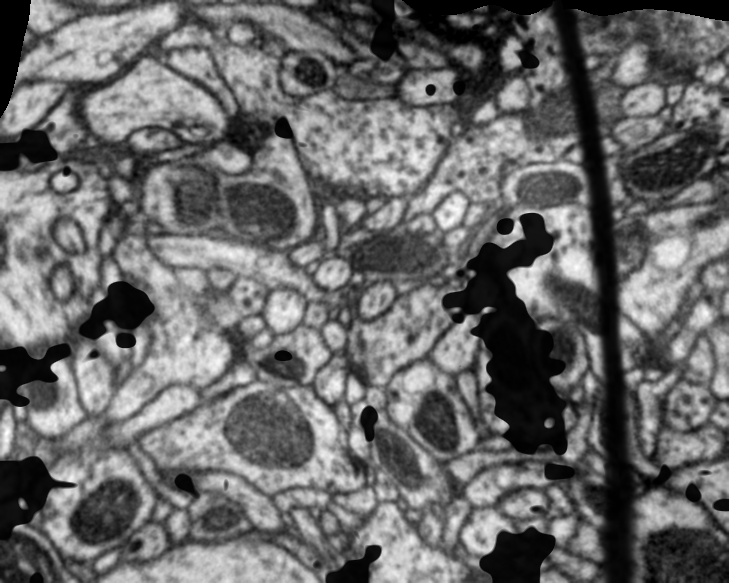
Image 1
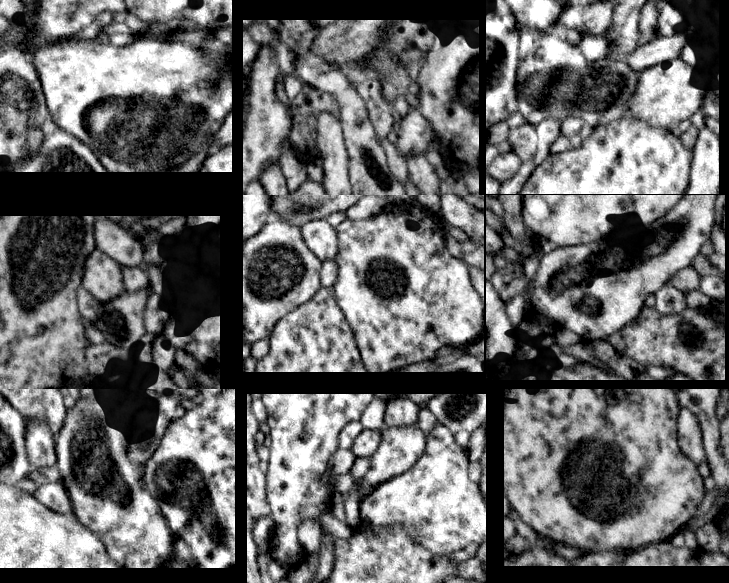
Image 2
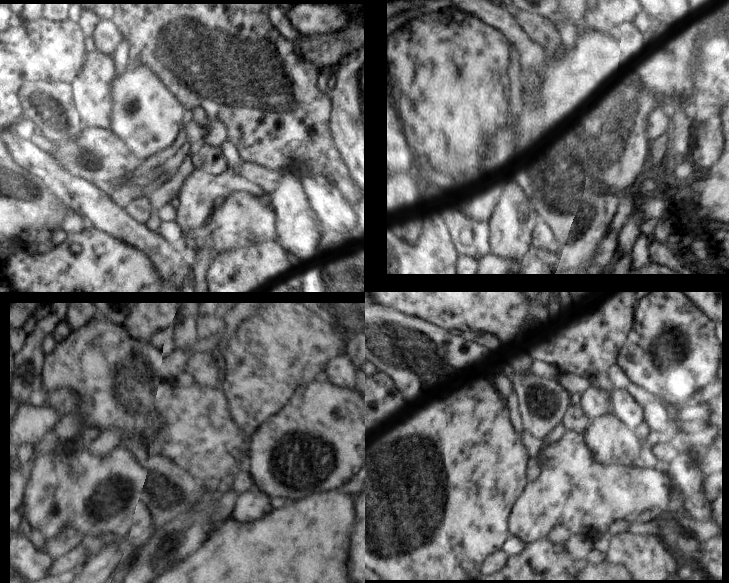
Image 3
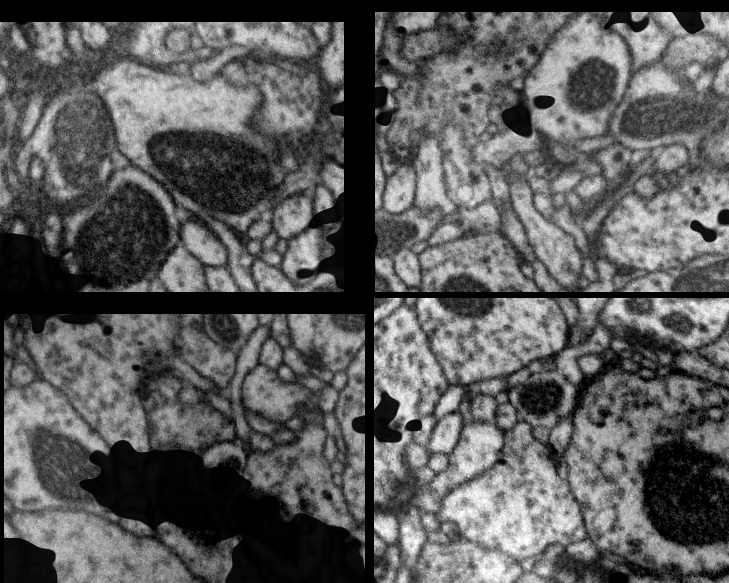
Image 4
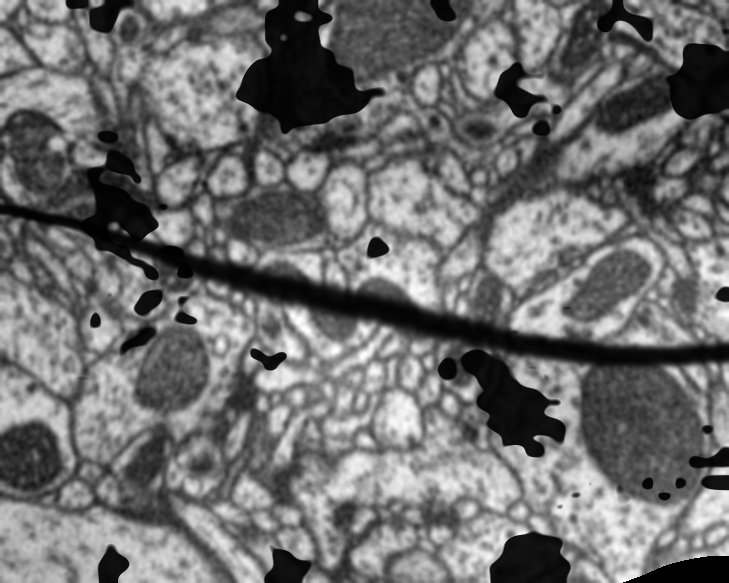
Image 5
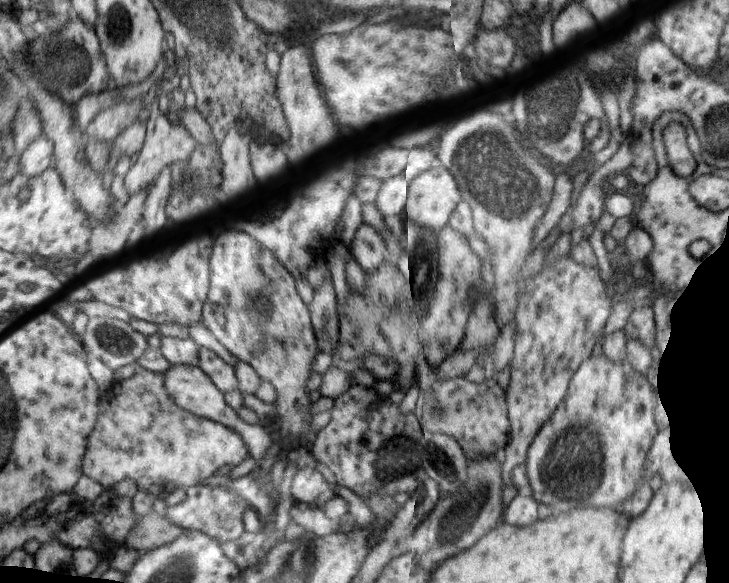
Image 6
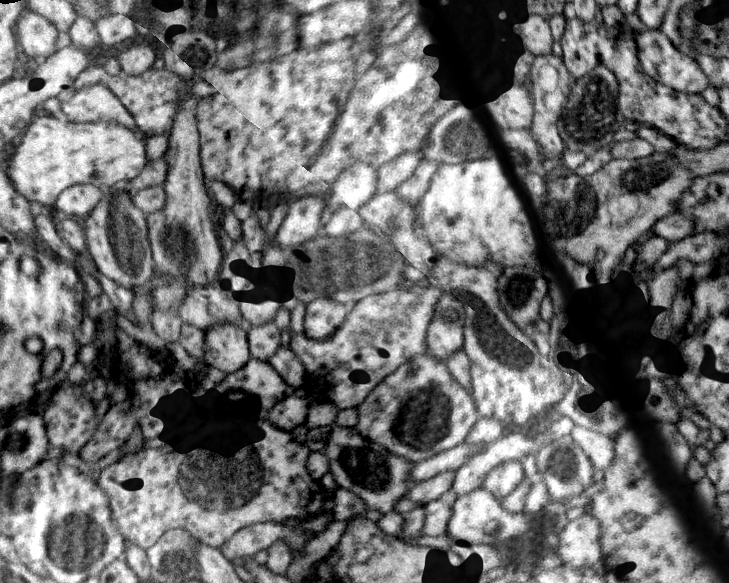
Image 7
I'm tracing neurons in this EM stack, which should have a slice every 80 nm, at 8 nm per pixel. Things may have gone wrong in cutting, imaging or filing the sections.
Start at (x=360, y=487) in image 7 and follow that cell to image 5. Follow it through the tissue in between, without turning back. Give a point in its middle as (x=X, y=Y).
(x=270, y=323)

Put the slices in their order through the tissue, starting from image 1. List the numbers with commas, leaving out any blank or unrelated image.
1, 7, 5, 3, 6, 4, 2

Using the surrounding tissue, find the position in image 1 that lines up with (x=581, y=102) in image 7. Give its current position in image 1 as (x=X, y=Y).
(x=672, y=148)

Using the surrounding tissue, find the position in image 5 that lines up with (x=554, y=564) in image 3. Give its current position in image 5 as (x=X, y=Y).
(x=480, y=547)

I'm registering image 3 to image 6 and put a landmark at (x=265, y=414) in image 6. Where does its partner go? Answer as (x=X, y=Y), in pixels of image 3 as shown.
(x=673, y=444)

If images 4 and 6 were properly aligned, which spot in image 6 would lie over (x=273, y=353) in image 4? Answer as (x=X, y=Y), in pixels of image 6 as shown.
(x=366, y=241)

